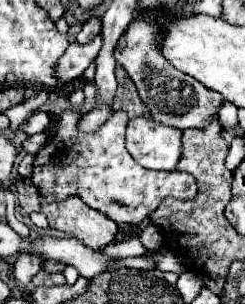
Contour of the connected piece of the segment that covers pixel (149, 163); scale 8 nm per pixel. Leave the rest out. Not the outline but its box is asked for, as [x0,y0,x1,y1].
[127,117,181,171]

